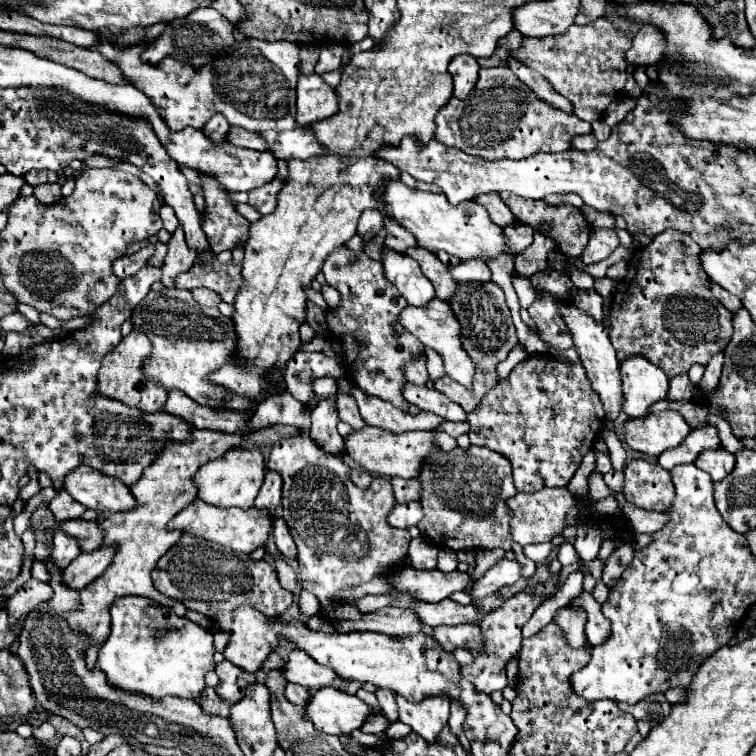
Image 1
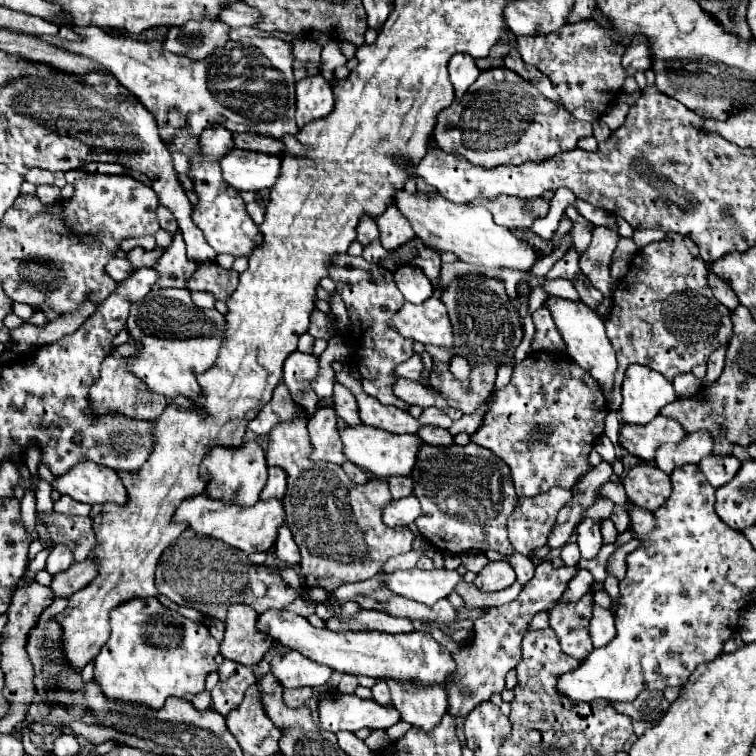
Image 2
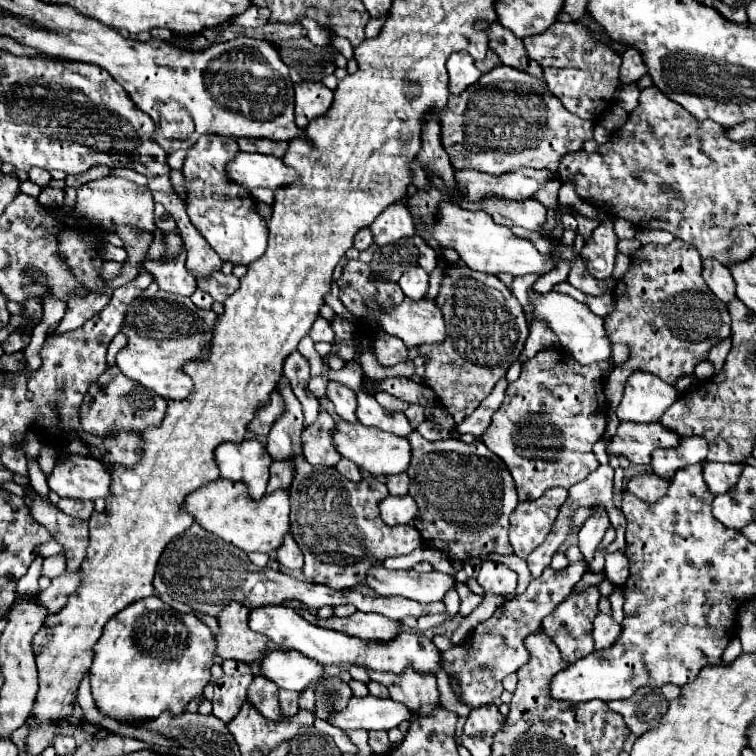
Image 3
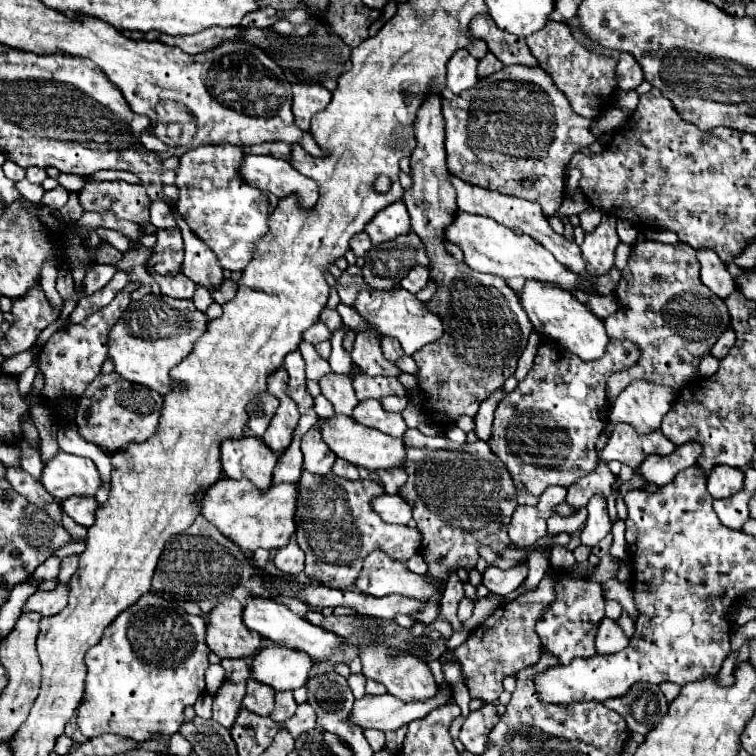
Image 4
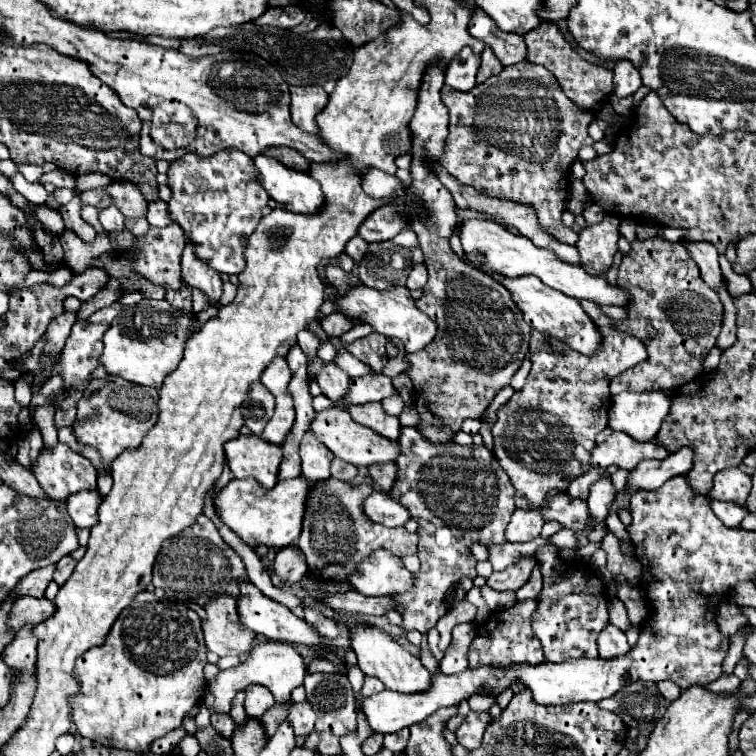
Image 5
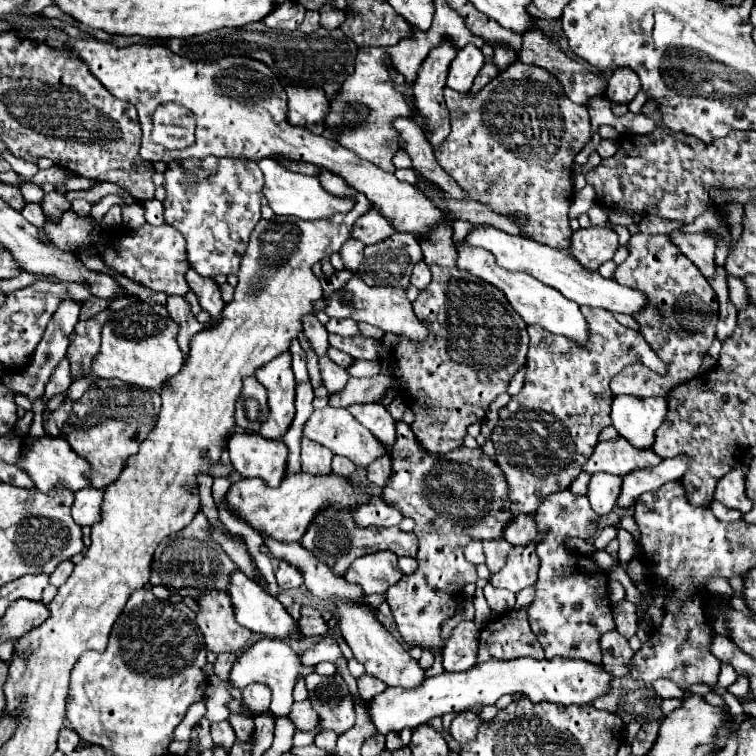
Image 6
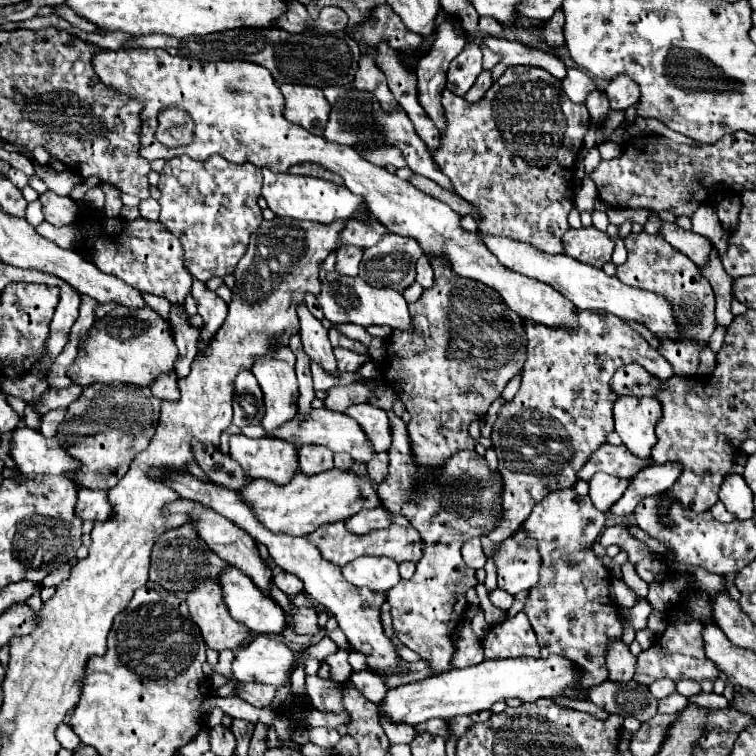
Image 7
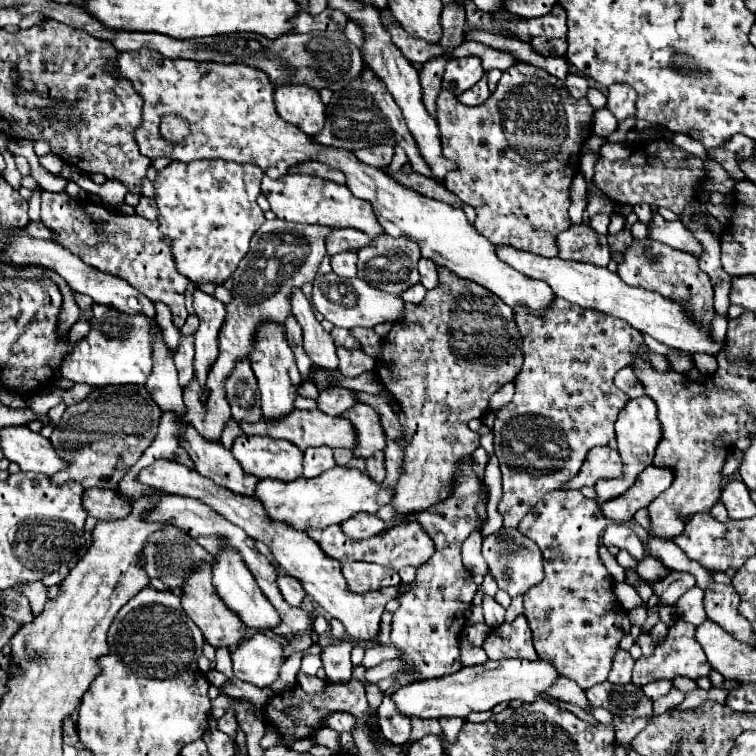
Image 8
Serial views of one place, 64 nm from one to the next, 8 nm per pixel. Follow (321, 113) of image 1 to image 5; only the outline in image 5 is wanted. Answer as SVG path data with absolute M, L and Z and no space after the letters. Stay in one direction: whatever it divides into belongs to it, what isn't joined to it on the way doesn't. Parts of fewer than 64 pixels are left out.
M290 86L292 122L310 134L318 134L316 114L328 104L328 94L322 86Z

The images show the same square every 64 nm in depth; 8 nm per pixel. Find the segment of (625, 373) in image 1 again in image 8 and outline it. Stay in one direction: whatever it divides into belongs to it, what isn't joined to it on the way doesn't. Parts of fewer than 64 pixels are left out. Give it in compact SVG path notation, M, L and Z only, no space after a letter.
M648 396L634 398L626 404L626 408L620 410L618 420L616 420L616 442L618 442L618 452L622 456L624 468L622 468L620 478L598 480L598 484L594 486L598 492L598 504L624 494L636 482L636 478L644 472L644 468L652 464L654 450L658 446L658 440L662 438L660 430L662 430L662 426L660 426L660 420L656 418L656 404Z

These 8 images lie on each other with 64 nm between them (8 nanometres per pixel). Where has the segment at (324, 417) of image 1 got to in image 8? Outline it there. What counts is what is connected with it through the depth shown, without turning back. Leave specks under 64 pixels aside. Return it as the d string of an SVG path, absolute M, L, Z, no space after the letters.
M318 446L318 448L308 448L304 452L304 478L314 478L320 476L322 472L334 468L336 462L332 458L332 448L328 446Z

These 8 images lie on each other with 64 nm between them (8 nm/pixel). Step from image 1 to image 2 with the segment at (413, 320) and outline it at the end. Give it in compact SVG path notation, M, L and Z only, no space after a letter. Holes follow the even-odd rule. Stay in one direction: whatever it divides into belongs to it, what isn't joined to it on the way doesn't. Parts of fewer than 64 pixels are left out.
M436 296L422 304L404 302L404 306L390 318L390 328L420 344L434 344L448 350L454 344L450 318ZM452 358L452 362L450 362L450 372L452 372L460 382L468 384L470 366L468 366L468 362L466 362L466 360L462 360L462 358Z

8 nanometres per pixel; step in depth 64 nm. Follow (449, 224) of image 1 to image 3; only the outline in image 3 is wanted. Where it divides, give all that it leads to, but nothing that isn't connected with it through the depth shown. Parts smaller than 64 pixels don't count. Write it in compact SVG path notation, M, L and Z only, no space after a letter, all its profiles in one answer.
M442 202L440 214L434 222L434 226L428 228L430 234L440 242L442 248L454 248L462 262L478 272L486 274L512 274L512 276L522 276L522 274L548 274L550 270L556 268L556 262L552 260L550 254L540 254L536 246L530 240L518 238L510 228L500 226L492 220L490 214L478 210L470 212L460 208L458 204L452 202Z

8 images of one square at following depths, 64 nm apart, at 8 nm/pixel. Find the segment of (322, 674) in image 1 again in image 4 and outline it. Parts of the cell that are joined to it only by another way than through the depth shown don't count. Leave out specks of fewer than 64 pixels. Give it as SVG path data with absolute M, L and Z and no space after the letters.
M264 646L254 654L250 678L262 684L268 684L276 692L296 690L306 684L310 678L312 660L306 652L282 648L282 646Z

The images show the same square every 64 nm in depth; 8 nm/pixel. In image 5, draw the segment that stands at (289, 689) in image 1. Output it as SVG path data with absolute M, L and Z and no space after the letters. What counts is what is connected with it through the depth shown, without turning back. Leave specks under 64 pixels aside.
M274 706L274 708L266 710L266 712L258 718L258 722L264 726L264 732L268 732L268 740L274 736L278 724L288 716L288 710L290 710L290 706L288 706L288 708L278 708L278 706Z

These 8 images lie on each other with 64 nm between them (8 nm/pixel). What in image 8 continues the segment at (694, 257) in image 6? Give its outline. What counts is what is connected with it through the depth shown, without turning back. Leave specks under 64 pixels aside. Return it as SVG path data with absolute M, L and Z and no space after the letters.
M654 212L652 218L650 218L650 222L648 222L648 230L650 230L648 232L650 240L668 244L672 248L680 248L684 252L692 252L694 256L698 256L702 252L700 242L682 226L680 220L668 222L658 212Z

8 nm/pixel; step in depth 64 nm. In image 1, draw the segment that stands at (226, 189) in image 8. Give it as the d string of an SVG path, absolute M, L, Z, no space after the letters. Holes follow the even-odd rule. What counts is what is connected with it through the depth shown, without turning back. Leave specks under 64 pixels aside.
M222 114L212 116L210 122L204 126L206 136L210 136L210 140L214 140L214 144L226 144L226 132L228 132L228 122ZM222 184L204 186L204 212L202 230L210 242L214 254L222 250L234 250L246 246L250 222L236 210L236 202L230 200L228 190Z

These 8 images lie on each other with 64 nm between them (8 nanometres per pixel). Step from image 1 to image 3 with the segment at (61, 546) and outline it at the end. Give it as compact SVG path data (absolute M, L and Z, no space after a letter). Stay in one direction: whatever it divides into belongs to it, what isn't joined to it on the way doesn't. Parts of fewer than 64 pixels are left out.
M50 556L44 560L40 574L52 580L54 576L62 576L64 570L66 570L66 558L64 556Z

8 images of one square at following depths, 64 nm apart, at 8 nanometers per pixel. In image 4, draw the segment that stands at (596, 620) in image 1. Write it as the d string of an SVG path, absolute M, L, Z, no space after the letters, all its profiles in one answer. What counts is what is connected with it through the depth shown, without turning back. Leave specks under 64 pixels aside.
M604 618L600 622L600 628L598 628L598 634L596 634L596 650L600 654L614 654L614 652L620 652L622 648L626 648L628 644L628 638L624 636L622 628L612 622L610 618Z

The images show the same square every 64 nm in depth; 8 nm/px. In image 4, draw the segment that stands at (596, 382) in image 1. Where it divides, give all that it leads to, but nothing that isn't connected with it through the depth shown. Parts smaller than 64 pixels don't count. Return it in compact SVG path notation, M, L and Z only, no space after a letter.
M526 280L518 298L520 298L520 304L522 304L524 312L528 314L528 320L532 322L534 330L538 330L540 334L550 336L560 346L578 354L584 362L596 360L604 354L606 344L608 344L608 334L604 330L604 322L598 320L598 316L594 316L582 302L578 302L578 298L574 294L554 288L554 286L546 286L540 280Z

